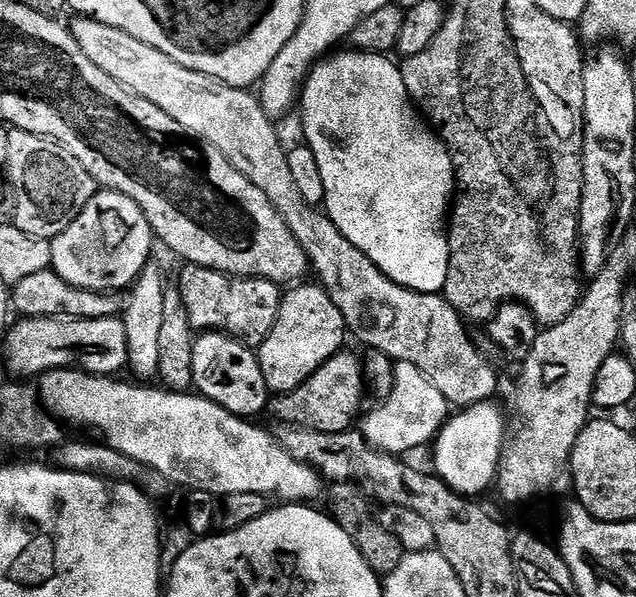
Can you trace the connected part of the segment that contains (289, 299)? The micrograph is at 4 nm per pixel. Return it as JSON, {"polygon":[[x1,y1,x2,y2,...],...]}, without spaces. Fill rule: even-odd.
{"polygon":[[296,284,283,293,283,302,279,305,273,331,269,331,269,335,257,347,261,375,265,375,268,390,275,395,293,392,301,387,327,360,344,348,343,337,345,338,347,333,347,324,343,321,341,311,337,311,337,303,333,303,333,299,322,285,307,284]]}

